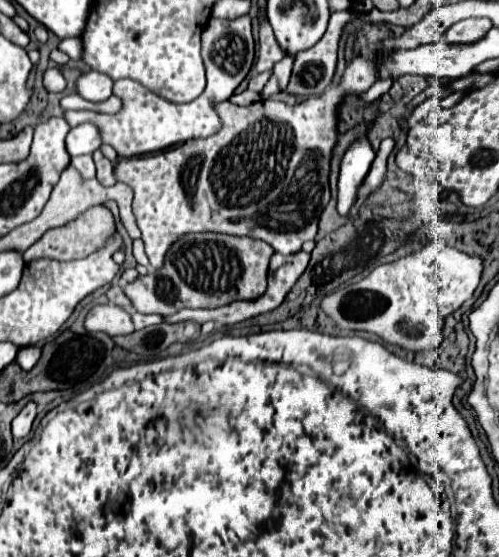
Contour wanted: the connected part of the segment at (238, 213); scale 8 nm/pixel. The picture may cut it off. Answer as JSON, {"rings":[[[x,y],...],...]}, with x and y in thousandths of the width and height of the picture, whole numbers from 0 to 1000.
{"rings":[[[711,102],[695,117],[695,124],[691,124],[691,135],[687,135],[683,153],[655,156],[655,163],[647,171],[619,174],[607,185],[595,185],[591,192],[571,189],[567,181],[555,181],[555,178],[511,181],[507,189],[495,189],[495,192],[479,192],[479,189],[467,189],[459,181],[447,181],[447,185],[435,185],[431,189],[431,203],[443,214],[443,232],[431,242],[411,246],[411,250],[383,250],[383,253],[371,253],[359,264],[331,268],[331,271],[319,271],[319,275],[307,275],[307,278],[246,282],[246,285],[238,285],[234,289],[234,300],[230,300],[230,314],[234,314],[234,325],[259,332],[271,343],[267,382],[271,382],[275,404],[279,404],[279,411],[287,418],[291,454],[299,461],[299,472],[303,472],[307,487],[319,487],[327,479],[327,472],[331,472],[327,465],[331,465],[339,443],[351,433],[359,433],[363,425],[379,422],[379,418],[447,418],[447,422],[467,422],[467,425],[503,425],[503,429],[519,429],[519,433],[539,436],[563,458],[591,458],[591,454],[599,454],[603,451],[603,440],[611,433],[623,433],[631,425],[639,386],[643,386],[647,372],[659,364],[659,354],[663,354],[663,346],[659,346],[659,289],[663,289],[663,268],[667,268],[667,260],[675,253],[675,203],[671,203],[675,199],[675,189],[687,178],[687,171],[695,171],[695,167],[719,171],[719,167],[735,163],[747,149],[752,149],[752,113],[739,110],[739,106],[727,106],[727,102]]]}

